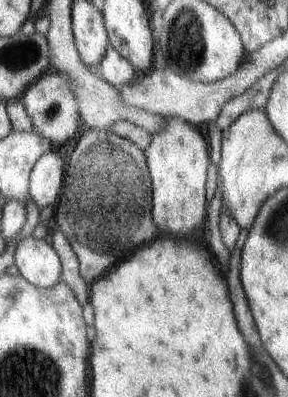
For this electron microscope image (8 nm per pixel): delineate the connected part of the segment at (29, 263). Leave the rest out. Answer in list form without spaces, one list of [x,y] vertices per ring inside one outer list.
[[[28,236],[18,243],[17,267],[21,274],[40,288],[56,287],[64,277],[64,263],[50,239]]]

